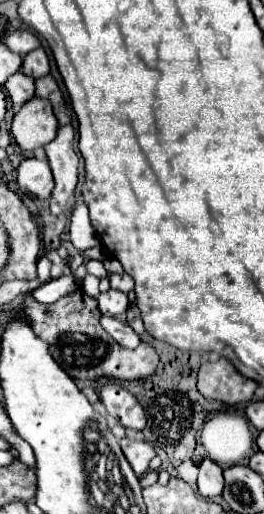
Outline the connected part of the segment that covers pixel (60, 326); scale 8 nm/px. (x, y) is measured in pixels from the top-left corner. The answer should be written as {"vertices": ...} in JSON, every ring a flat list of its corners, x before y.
{"vertices":[[83,289,63,295,57,303,43,305,37,303,31,295,25,299,25,311,33,323,35,335,41,335,49,345,51,357,63,367,63,371,77,379,145,379,157,371,159,355,147,343,141,343,137,349,125,349,113,341,113,337,101,327,101,313,97,309,97,299,87,295]]}

